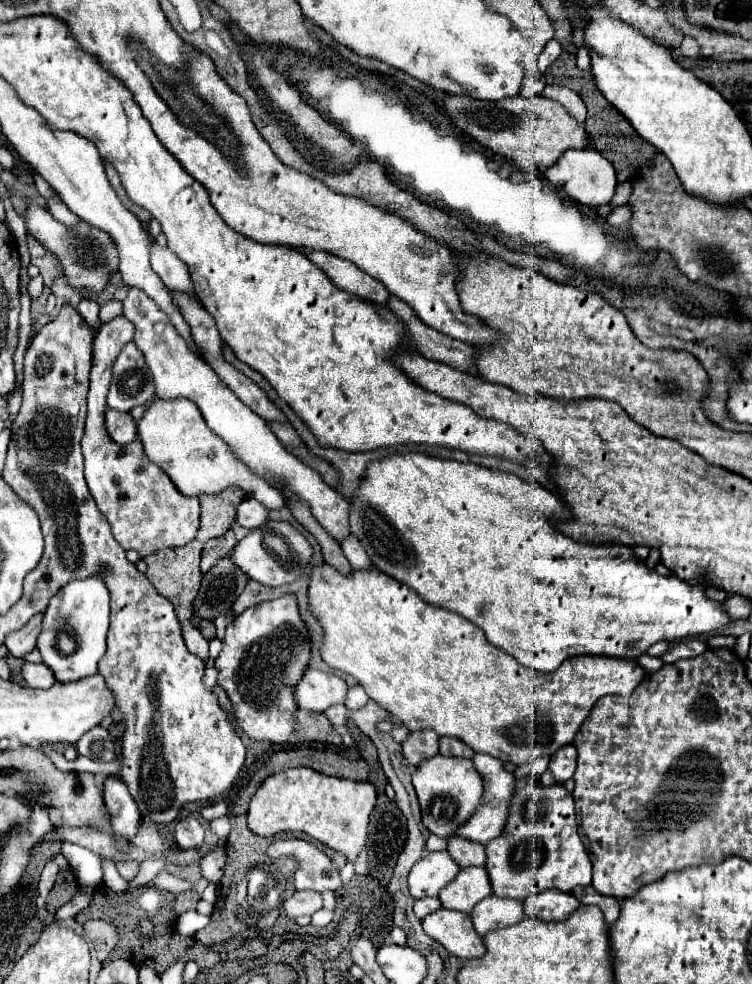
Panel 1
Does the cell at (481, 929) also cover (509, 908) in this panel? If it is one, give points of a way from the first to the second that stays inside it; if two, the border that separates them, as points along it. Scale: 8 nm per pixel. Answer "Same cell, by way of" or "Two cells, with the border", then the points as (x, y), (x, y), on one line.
Same cell, by way of (493, 916)

